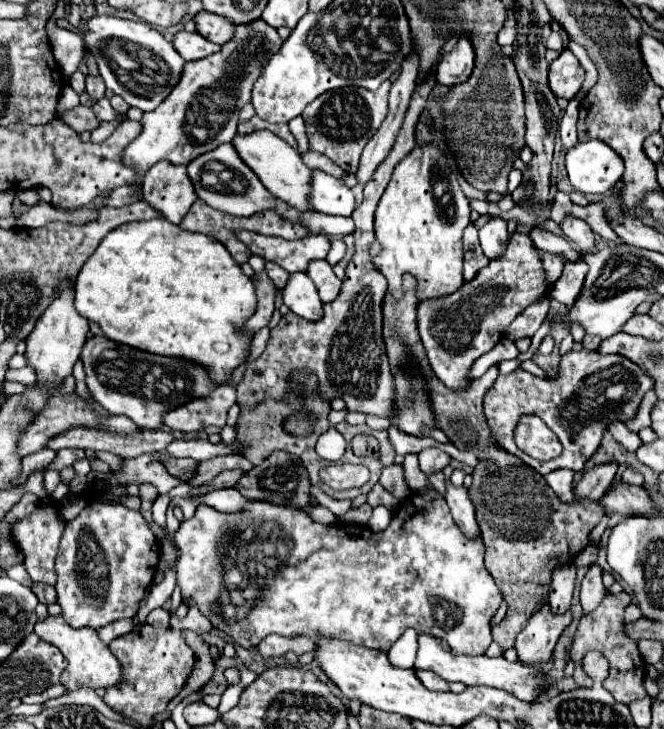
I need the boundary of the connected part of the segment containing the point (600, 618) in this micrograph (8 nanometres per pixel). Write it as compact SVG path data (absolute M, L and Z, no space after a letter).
M623 591L619 595L611 595L607 593L605 599L601 601L601 605L591 611L591 613L585 613L581 615L579 619L579 627L577 627L577 633L573 637L573 643L571 643L571 661L575 663L575 683L579 687L591 687L593 681L589 679L589 675L585 675L583 671L583 655L589 653L589 651L599 651L601 655L605 655L605 659L609 661L609 677L605 679L605 689L619 701L619 703L625 703L629 705L631 701L635 699L643 699L647 697L647 691L643 687L643 677L645 677L645 665L643 665L643 657L637 649L637 643L631 641L625 633L623 633L623 609L631 603L631 597Z

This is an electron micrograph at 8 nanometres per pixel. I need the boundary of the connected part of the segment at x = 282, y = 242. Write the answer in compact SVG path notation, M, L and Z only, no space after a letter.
M235 231L235 237L245 243L251 253L281 265L285 271L305 271L307 263L313 259L325 259L329 251L329 237L307 235L297 241L287 241L283 237L265 237L253 231Z

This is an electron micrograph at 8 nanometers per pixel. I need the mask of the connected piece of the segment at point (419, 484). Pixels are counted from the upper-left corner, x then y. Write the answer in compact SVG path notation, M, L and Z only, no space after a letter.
M409 453L403 459L403 467L405 467L405 481L407 481L407 485L413 493L419 493L419 491L423 491L423 487L429 485L427 475L417 465L417 455L415 453Z

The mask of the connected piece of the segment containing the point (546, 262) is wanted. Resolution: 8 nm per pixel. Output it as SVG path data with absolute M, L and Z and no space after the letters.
M543 253L543 269L547 273L547 283L555 283L563 271L563 259L555 257L551 253Z

